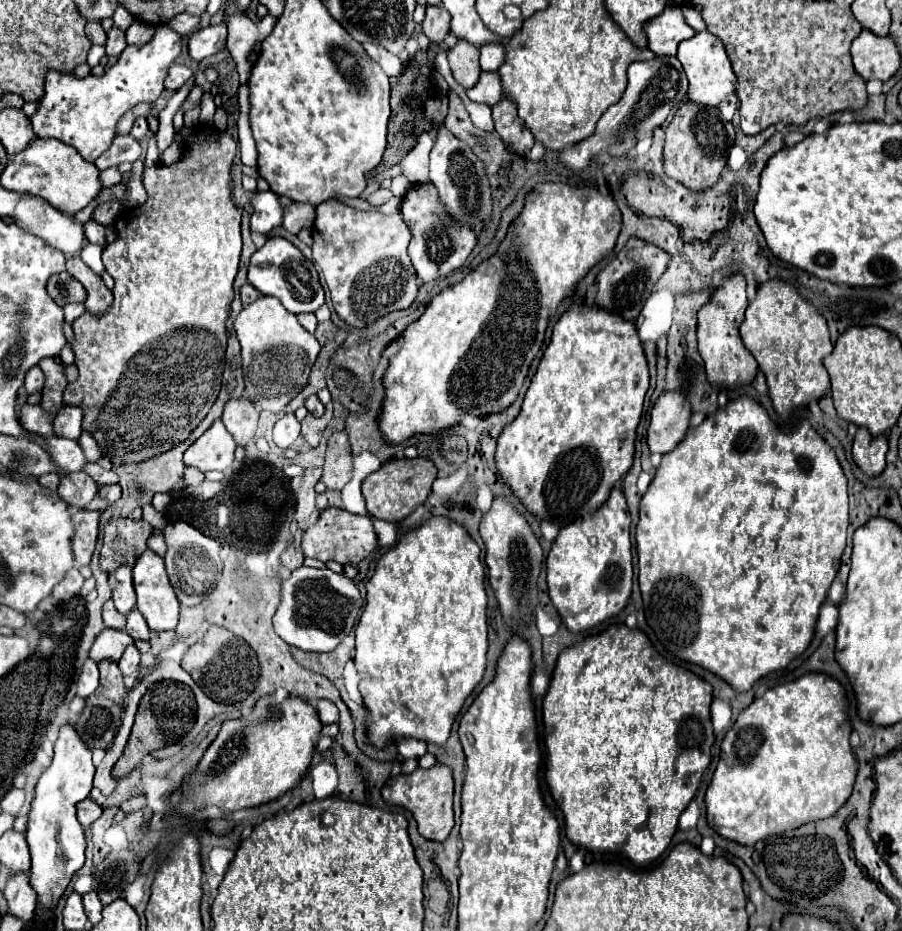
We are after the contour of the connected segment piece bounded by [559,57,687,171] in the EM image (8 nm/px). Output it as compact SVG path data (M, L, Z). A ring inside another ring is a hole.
M655 57L651 61L631 63L627 69L627 79L627 89L621 101L603 113L603 117L597 121L595 133L581 141L573 151L559 153L559 159L573 171L585 169L599 151L607 151L609 155L627 153L645 133L661 125L673 107L687 99L687 77L675 57Z

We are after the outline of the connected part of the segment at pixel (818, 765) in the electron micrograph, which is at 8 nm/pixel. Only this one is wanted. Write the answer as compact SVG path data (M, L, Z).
M807 673L795 681L777 685L745 707L721 743L721 759L705 793L709 827L731 841L753 845L769 835L835 815L849 799L855 771L859 769L849 743L853 727L847 707L849 699L845 687L827 673Z

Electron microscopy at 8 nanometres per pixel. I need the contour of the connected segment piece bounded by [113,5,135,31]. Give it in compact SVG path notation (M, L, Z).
M119 5L119 9L115 11L115 15L113 15L113 23L117 25L117 29L121 29L121 31L127 31L129 27L131 27L131 23L133 23L135 19Z

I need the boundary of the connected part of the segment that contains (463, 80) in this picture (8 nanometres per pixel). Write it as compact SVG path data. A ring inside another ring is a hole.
M459 39L457 45L447 51L447 55L455 81L465 89L473 87L481 75L479 47L471 47L471 43L463 43L463 39Z

